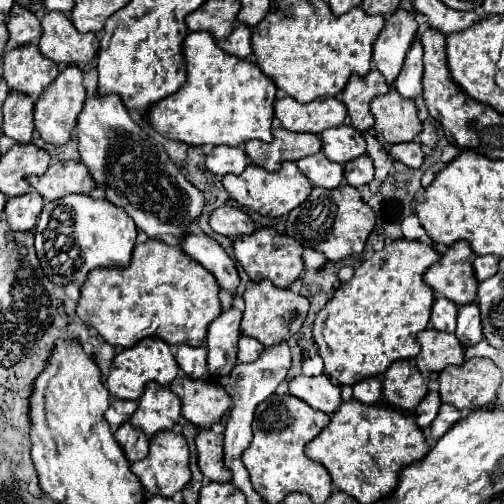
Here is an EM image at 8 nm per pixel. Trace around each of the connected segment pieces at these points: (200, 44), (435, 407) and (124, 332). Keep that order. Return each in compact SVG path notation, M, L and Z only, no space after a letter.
M190 32L184 40L188 78L172 96L156 102L146 122L164 138L192 146L242 146L248 140L270 142L276 84L256 64L226 54L210 32Z
M428 392L428 394L424 396L424 400L416 406L416 424L418 424L420 428L430 426L432 420L436 418L438 410L440 410L440 404L442 404L442 400L440 400L438 392Z
M70 194L52 202L44 202L44 208L36 224L36 254L44 274L52 284L56 286L66 286L72 282L80 286L84 284L82 296L78 302L78 318L84 324L96 328L98 334L108 344L130 348L142 338L156 336L170 346L176 346L176 344L202 346L206 342L208 324L222 312L220 298L218 298L220 286L216 278L202 264L198 264L186 252L182 252L178 246L164 244L162 240L156 240L156 238L150 238L146 244L136 244L136 234L138 230L134 220L122 208L112 206L112 202L108 202L106 198L96 200L84 194Z

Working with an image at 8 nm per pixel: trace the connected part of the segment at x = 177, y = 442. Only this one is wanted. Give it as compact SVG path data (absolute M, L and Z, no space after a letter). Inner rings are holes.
M170 430L156 432L150 438L150 452L146 458L130 464L130 470L140 478L144 490L152 496L166 496L180 492L190 482L190 466L188 466L188 444L182 434L174 434Z

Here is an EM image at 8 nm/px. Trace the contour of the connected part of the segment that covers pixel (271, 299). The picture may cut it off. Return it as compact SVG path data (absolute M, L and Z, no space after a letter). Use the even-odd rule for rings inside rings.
M268 280L252 284L244 292L244 302L246 302L244 318L242 318L244 336L240 338L240 352L238 352L238 360L244 364L258 360L260 354L264 352L264 346L276 346L280 342L286 342L288 338L292 338L302 328L304 318L308 314L308 300L304 296L294 294L292 290L280 290L280 288L272 286ZM246 336L250 336L250 338L246 338Z

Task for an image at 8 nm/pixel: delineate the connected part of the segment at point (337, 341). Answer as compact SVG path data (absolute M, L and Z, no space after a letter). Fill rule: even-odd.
M394 240L384 246L380 252L374 252L362 266L354 272L352 280L344 282L328 304L318 312L314 322L314 340L318 344L318 354L324 360L324 372L330 378L336 378L340 384L356 384L368 376L384 374L394 360L414 358L420 352L416 334L428 326L430 310L434 304L434 292L424 284L424 272L440 260L440 252L434 246L428 246L418 240Z

